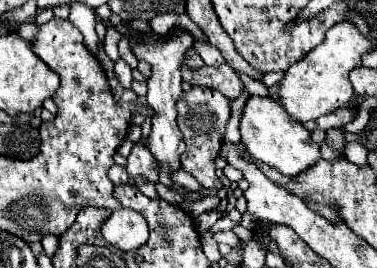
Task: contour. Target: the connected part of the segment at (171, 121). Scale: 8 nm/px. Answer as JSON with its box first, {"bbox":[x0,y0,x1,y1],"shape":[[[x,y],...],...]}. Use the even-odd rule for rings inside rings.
{"bbox":[131,28,193,186],"shape":[[[173,28],[169,32],[169,38],[165,42],[155,42],[155,44],[131,44],[133,54],[145,62],[151,64],[151,76],[147,80],[147,102],[149,106],[155,110],[153,114],[153,126],[151,126],[151,136],[149,136],[149,150],[151,154],[161,162],[161,174],[159,174],[159,182],[165,186],[171,186],[171,178],[169,172],[177,170],[179,164],[179,156],[185,152],[185,142],[181,136],[181,130],[175,122],[177,118],[177,110],[175,110],[175,102],[181,96],[181,68],[185,66],[185,52],[193,46],[193,36],[189,34],[189,30],[185,28]]]}

